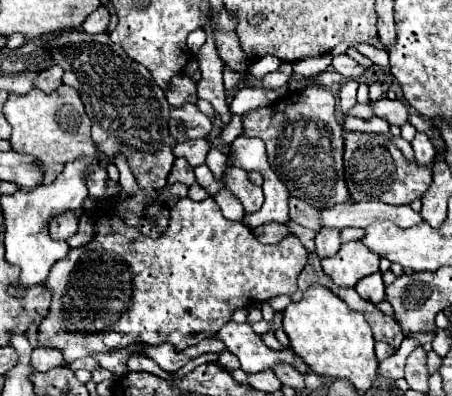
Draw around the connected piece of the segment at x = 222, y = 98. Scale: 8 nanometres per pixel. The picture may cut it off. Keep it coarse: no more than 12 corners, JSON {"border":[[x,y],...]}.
{"border":[[208,26],[206,44],[198,50],[202,80],[198,96],[208,100],[228,125],[222,68]]}

